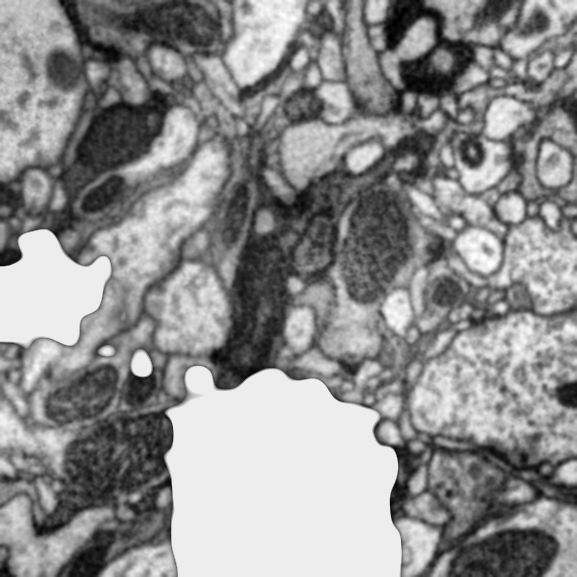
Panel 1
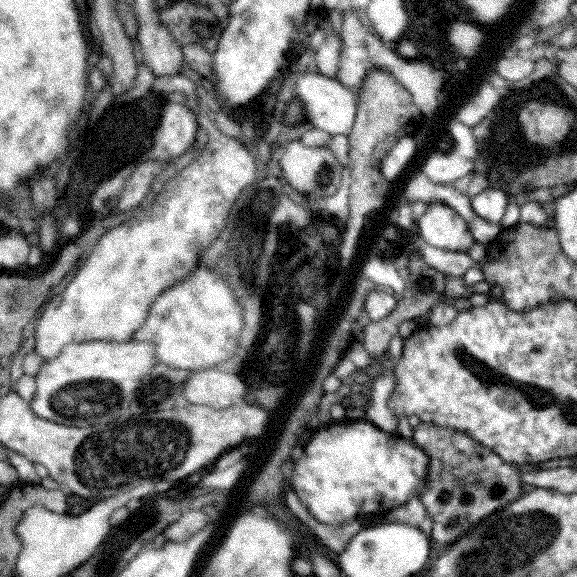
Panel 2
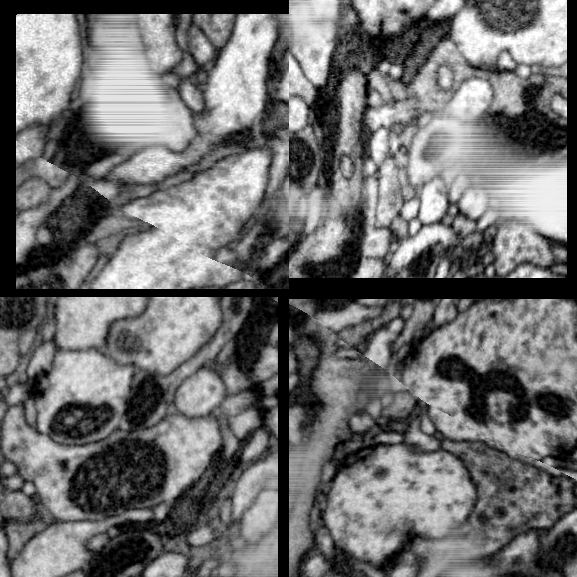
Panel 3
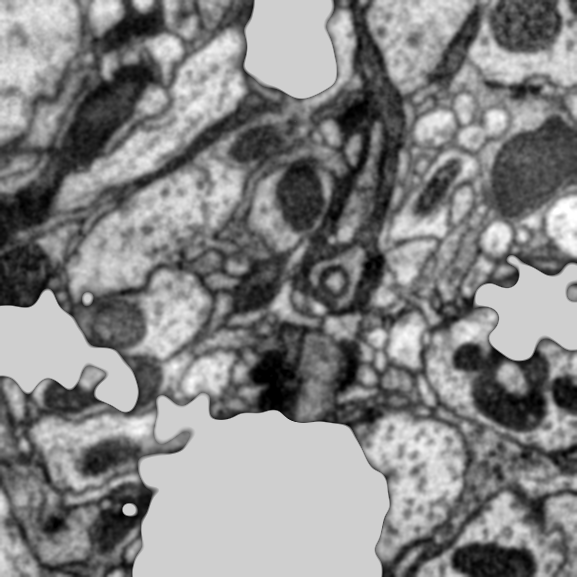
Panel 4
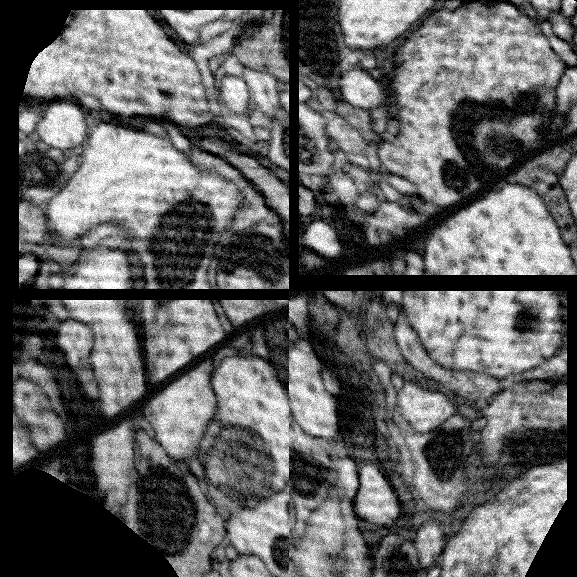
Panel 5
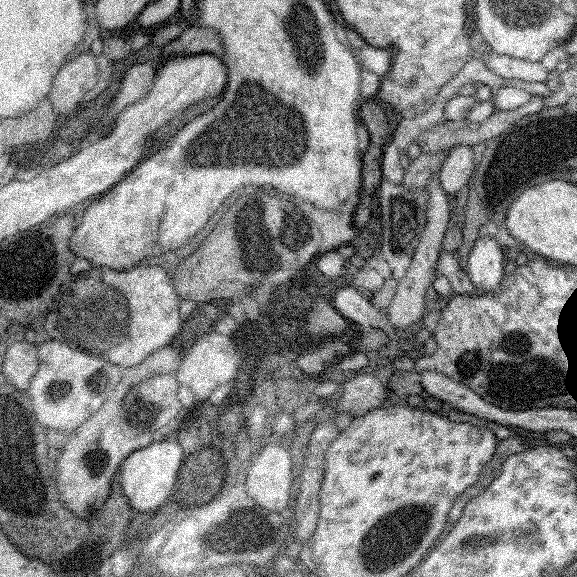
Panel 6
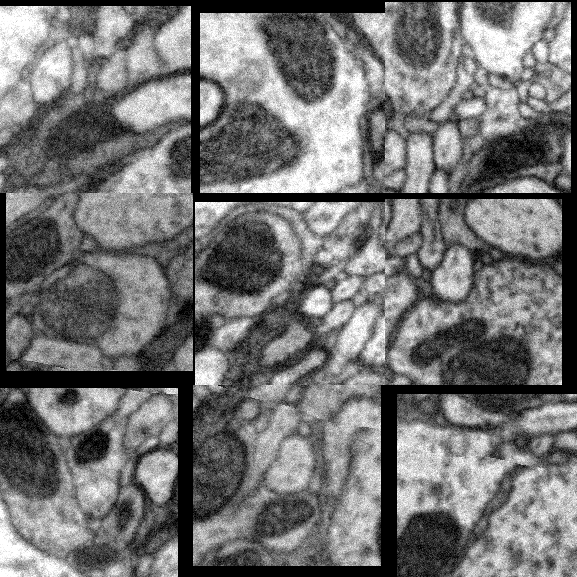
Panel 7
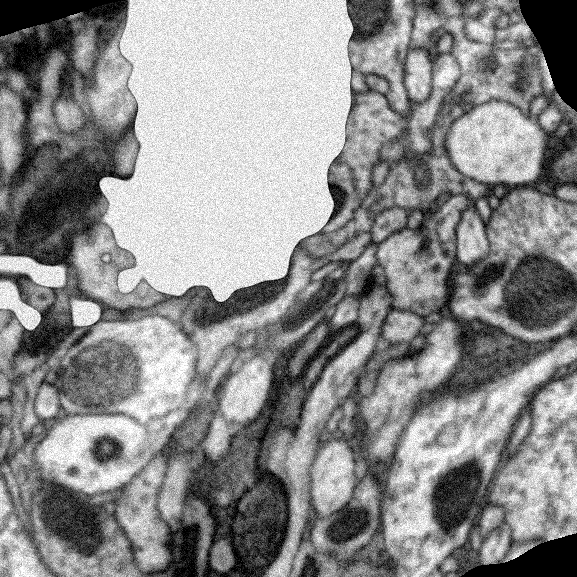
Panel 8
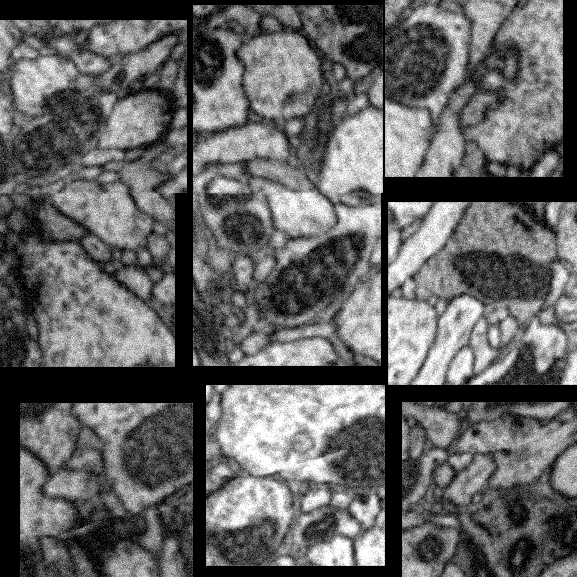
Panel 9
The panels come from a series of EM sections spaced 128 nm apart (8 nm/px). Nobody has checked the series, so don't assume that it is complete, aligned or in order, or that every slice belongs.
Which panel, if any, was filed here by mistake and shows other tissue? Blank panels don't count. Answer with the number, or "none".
9

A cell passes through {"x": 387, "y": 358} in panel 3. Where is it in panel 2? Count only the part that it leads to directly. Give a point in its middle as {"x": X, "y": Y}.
{"x": 379, "y": 304}

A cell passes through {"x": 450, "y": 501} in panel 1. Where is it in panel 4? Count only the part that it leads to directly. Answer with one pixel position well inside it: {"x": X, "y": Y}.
{"x": 493, "y": 466}

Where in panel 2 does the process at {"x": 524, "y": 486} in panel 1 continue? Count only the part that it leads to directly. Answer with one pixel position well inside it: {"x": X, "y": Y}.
{"x": 568, "y": 480}

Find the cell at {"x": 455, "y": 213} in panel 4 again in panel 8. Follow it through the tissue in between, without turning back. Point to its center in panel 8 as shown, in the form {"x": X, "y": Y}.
{"x": 419, "y": 71}

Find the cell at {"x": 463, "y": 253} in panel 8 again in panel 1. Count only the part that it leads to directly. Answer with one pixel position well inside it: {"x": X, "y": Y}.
{"x": 511, "y": 209}

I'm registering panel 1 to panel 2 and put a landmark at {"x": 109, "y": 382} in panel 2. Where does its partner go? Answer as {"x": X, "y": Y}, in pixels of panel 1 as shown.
{"x": 100, "y": 375}

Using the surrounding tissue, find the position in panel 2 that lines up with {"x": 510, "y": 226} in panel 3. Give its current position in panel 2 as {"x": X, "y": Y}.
{"x": 528, "y": 246}

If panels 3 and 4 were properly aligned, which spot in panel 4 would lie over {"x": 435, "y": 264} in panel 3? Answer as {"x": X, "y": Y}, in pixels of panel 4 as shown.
{"x": 463, "y": 281}

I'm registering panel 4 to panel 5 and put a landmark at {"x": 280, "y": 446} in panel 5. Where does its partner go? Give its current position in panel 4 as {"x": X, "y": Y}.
{"x": 147, "y": 346}

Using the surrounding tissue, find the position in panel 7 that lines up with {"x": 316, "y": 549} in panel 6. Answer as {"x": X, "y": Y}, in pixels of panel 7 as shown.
{"x": 336, "y": 532}

